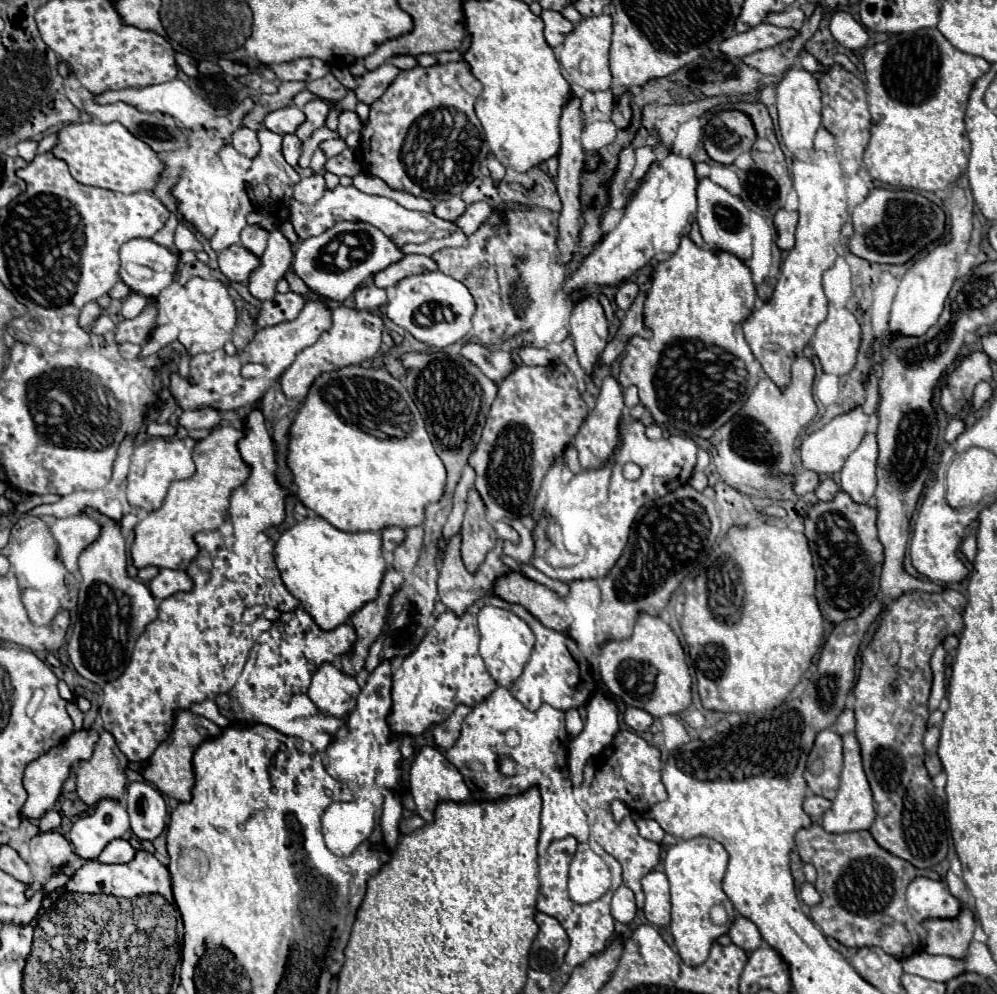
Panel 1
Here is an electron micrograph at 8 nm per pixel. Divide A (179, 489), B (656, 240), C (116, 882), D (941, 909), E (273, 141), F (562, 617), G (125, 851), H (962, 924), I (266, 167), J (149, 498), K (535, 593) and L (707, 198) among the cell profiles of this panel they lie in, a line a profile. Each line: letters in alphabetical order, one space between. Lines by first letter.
A
B
C
D
E I
F K
G
H
J
L

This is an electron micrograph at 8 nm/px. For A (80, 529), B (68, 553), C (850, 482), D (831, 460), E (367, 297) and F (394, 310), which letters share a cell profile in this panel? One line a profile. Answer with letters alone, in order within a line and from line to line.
A B
C
D
E
F

